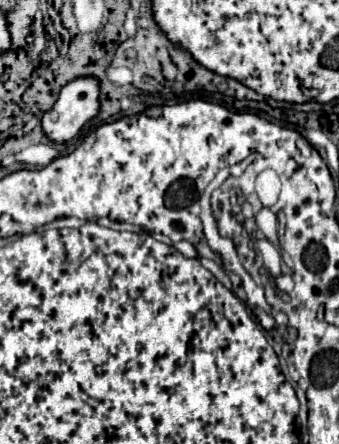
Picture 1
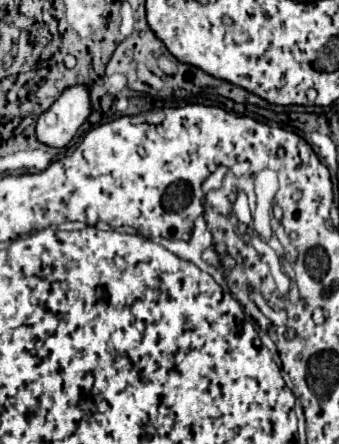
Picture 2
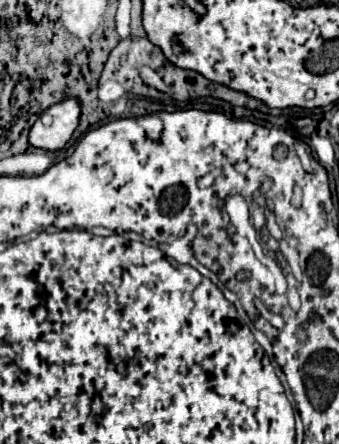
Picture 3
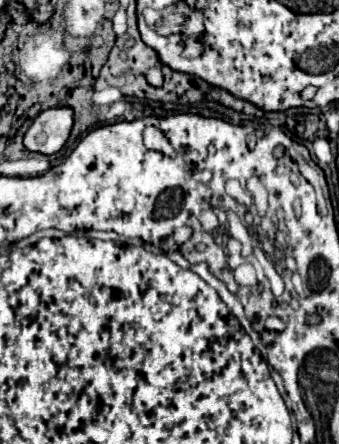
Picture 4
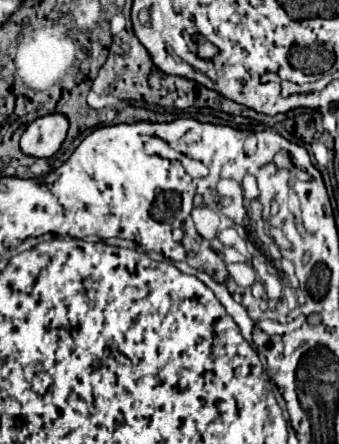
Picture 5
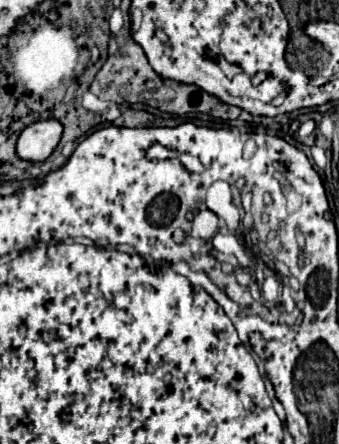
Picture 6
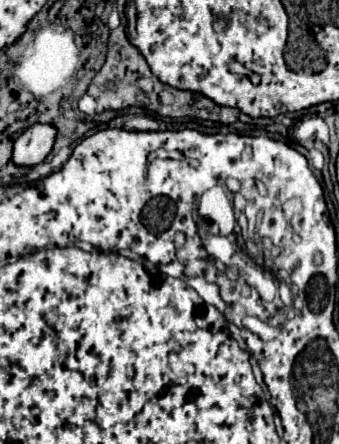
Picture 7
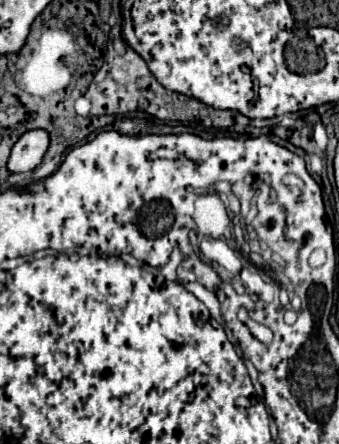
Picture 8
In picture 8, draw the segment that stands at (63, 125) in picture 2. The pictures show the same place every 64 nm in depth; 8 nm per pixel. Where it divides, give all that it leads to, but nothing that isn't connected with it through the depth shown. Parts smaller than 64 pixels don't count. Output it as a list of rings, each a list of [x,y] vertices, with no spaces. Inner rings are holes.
[[[36,128],[36,130],[24,132],[12,148],[12,154],[8,160],[8,170],[12,174],[32,172],[42,162],[48,146],[50,146],[50,134],[46,130]]]

